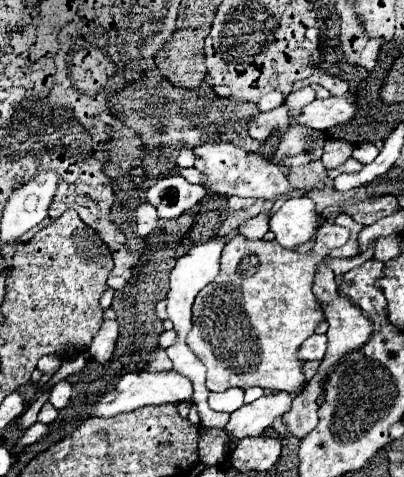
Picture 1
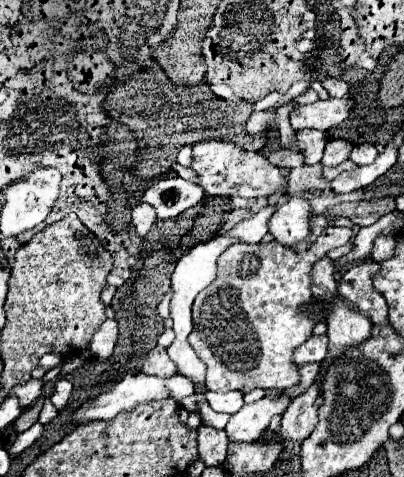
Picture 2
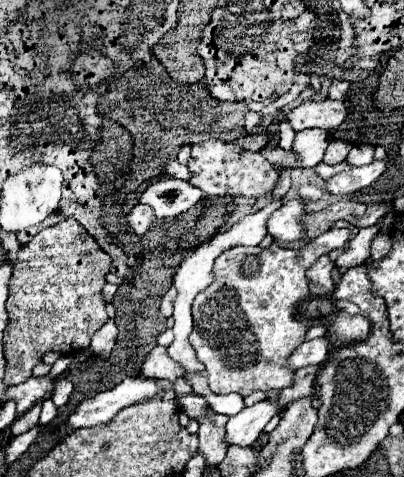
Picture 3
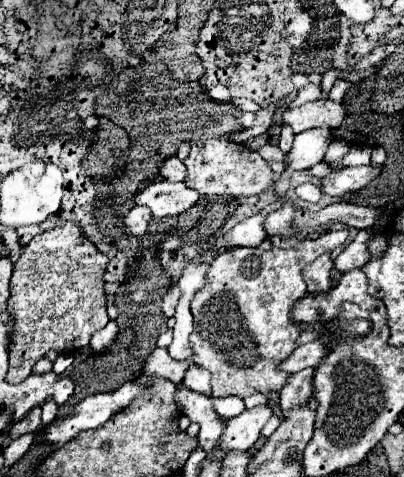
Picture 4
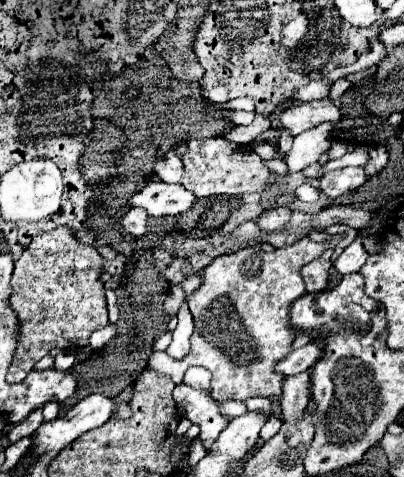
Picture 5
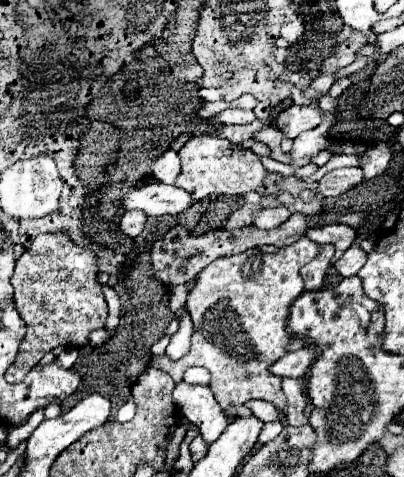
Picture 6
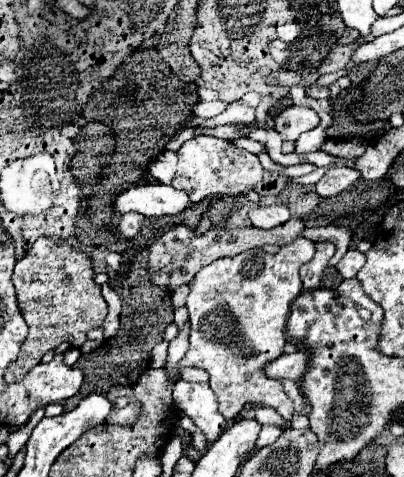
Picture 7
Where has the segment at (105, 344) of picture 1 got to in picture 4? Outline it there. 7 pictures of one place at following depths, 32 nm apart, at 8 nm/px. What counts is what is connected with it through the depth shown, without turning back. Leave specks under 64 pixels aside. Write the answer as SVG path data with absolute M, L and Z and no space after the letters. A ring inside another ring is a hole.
M108 322L102 330L98 330L98 332L92 334L92 338L90 338L90 346L92 346L92 350L96 350L96 352L106 350L106 348L112 344L112 340L116 338L116 334L118 334L118 326L116 326L116 322Z

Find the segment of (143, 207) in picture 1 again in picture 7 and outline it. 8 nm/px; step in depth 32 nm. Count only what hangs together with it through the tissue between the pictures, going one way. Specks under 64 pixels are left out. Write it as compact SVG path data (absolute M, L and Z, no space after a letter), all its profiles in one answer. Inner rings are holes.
M136 212L122 214L122 216L120 216L118 232L120 232L124 238L132 238L132 236L136 236L136 234L138 234L142 220L144 220L144 216L142 216L142 214L136 214Z

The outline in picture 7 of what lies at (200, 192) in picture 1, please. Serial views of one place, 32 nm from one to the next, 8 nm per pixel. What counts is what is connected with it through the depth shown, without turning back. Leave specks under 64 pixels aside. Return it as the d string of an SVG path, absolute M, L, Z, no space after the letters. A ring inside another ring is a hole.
M140 184L122 192L114 200L112 210L118 214L138 212L142 216L166 216L178 214L188 206L190 200L182 190L174 190L172 186L164 184Z

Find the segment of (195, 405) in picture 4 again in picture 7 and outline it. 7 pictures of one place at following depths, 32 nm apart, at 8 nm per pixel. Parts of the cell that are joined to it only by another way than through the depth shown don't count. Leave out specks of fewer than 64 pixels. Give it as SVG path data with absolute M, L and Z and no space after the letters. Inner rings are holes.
M180 378L174 386L174 404L192 418L208 442L214 442L226 426L208 382L186 382Z

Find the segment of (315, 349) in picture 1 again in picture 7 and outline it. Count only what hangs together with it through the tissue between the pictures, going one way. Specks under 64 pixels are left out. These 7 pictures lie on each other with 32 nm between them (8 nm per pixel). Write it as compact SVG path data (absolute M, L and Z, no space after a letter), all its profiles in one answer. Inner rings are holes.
M298 350L292 354L278 356L274 362L266 364L264 374L276 380L300 380L306 372L306 364L308 364L308 352Z

